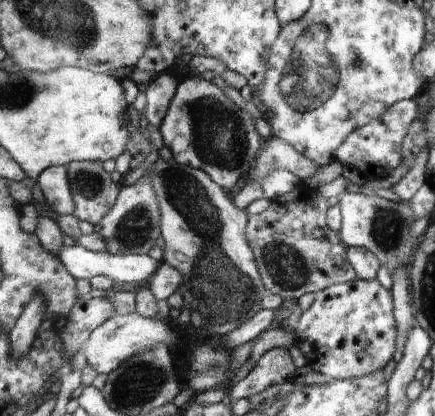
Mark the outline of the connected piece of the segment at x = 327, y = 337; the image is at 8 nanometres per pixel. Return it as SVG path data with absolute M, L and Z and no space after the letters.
M377 279L337 283L314 293L313 304L301 313L294 344L301 350L315 372L334 380L371 376L393 359L395 352L395 318L391 290L383 288Z

